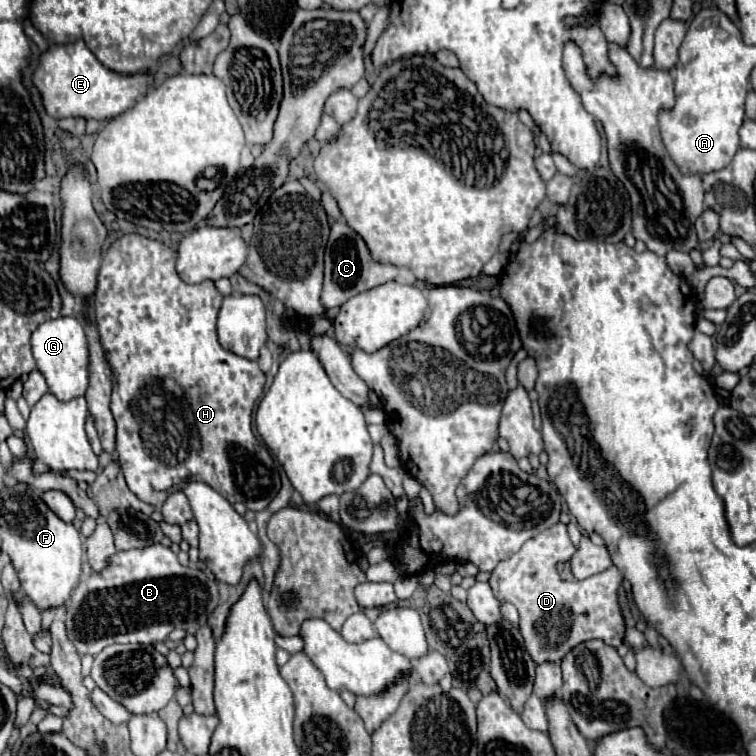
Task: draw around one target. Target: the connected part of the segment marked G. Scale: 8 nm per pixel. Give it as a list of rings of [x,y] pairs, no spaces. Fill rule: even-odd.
[[[61,316],[57,320],[47,320],[31,336],[33,358],[37,368],[43,372],[49,392],[53,392],[61,402],[69,402],[77,396],[85,396],[89,386],[89,346],[87,334],[75,316]]]

